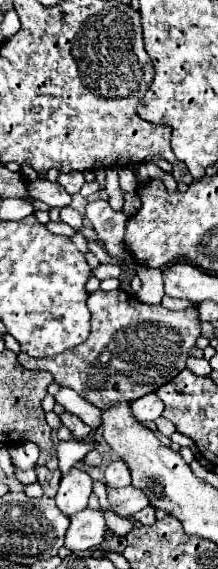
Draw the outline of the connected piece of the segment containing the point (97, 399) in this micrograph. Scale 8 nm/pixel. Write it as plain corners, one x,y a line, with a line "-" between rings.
96,290
88,296
88,308
92,314
92,332
90,336
78,344
76,348
64,350
62,354
50,356
50,358
30,358
28,354
20,352
18,362
28,370
48,370
54,372
54,380
60,386
68,386
76,390
84,400
94,404
100,410
106,410
110,404
118,400
138,400
154,390
158,390
162,384
170,382
174,376
178,376
186,368
188,350
196,344
196,338
200,336
200,318
198,308
186,308
180,312
168,310
164,306
152,306
136,300
132,294
126,294
124,290

